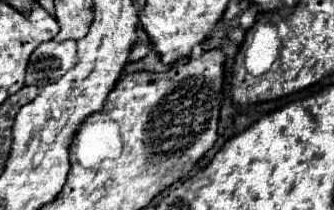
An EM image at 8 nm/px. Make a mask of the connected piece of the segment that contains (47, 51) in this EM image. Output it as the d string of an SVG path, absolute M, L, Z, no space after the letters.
M46 41L30 57L26 71L26 85L44 87L54 83L76 65L76 41Z

